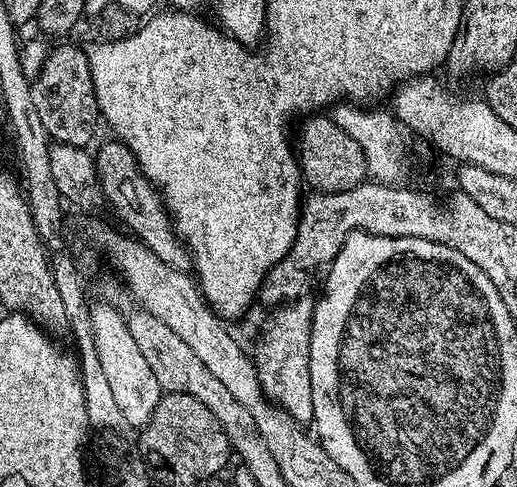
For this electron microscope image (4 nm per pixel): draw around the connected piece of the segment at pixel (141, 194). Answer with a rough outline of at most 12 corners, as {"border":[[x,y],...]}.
{"border":[[116,138],[95,152],[104,203],[167,266],[188,269],[161,193]]}

